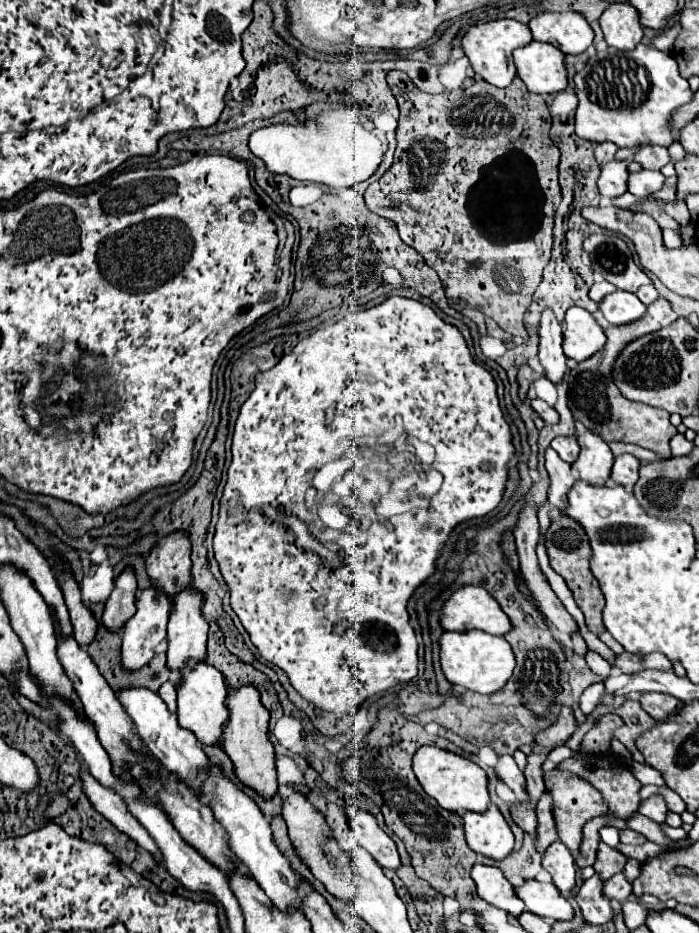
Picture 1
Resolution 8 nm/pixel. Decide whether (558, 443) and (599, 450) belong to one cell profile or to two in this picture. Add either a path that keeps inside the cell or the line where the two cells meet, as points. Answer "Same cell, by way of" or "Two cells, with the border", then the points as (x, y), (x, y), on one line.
Two cells, with the border (572, 464), (575, 463), (575, 461), (578, 459), (580, 453), (580, 447), (577, 443), (576, 436)

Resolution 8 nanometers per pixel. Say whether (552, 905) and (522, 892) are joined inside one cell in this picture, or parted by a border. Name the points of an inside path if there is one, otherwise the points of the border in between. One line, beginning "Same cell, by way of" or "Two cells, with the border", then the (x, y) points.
Same cell, by way of (537, 900)

